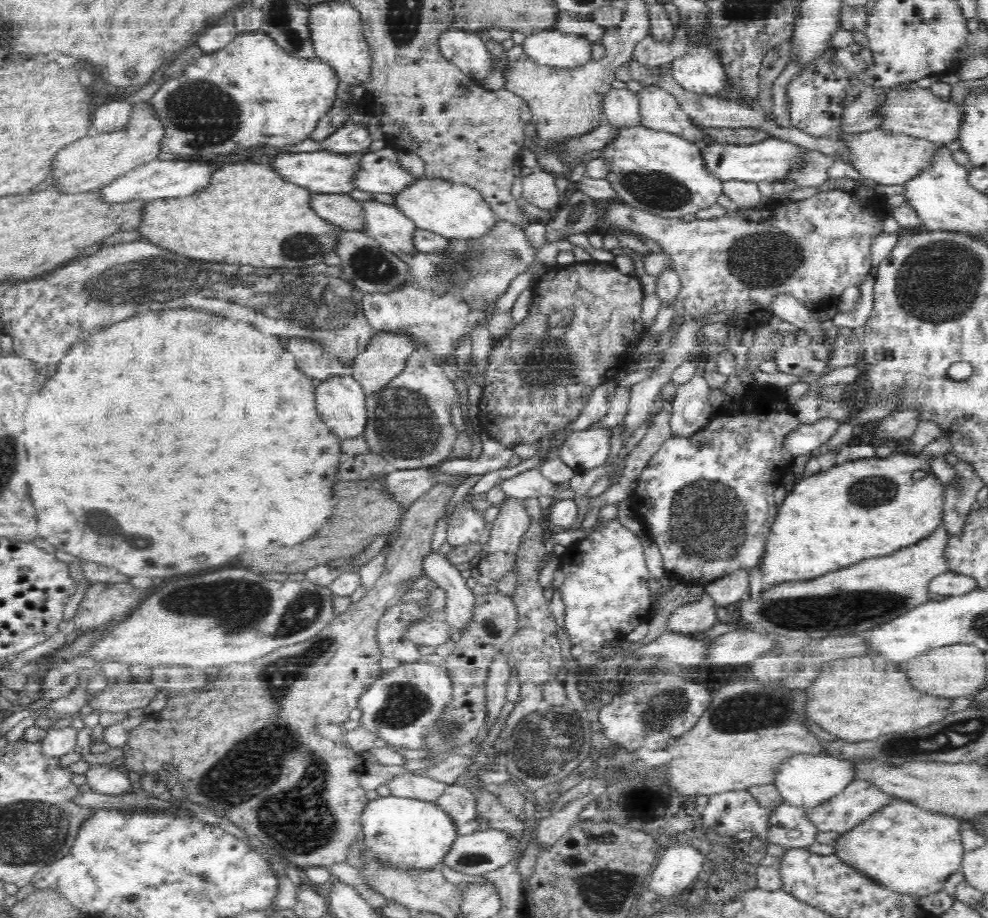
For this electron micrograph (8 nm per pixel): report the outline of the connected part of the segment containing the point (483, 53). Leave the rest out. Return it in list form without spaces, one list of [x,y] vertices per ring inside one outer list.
[[[450,29],[440,43],[442,54],[475,80],[486,78],[497,67],[486,43],[476,33]]]

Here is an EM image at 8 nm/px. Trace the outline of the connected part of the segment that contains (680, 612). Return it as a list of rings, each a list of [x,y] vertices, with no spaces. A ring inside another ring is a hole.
[[[704,596],[702,602],[692,602],[689,605],[681,605],[669,618],[666,626],[670,631],[682,634],[702,634],[709,628],[720,623],[716,617],[716,606],[712,602],[712,597]]]

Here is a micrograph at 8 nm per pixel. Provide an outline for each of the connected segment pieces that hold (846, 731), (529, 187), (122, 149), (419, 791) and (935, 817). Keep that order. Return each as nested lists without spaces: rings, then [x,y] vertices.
[[[860,658],[836,660],[828,664],[826,670],[822,666],[818,682],[810,686],[810,692],[814,692],[814,704],[810,704],[814,722],[836,734],[838,739],[856,742],[876,738],[886,732],[902,733],[938,722],[952,712],[954,697],[940,698],[920,692],[900,670],[868,670],[870,666],[860,664]]]
[[[534,171],[523,177],[521,182],[524,202],[551,211],[563,208],[564,199],[558,193],[556,176],[544,171]]]
[[[152,101],[138,102],[131,106],[130,118],[122,129],[110,133],[90,133],[84,138],[74,140],[58,152],[58,170],[53,178],[61,188],[69,192],[86,192],[86,190],[105,188],[108,184],[131,172],[134,168],[156,160],[160,154],[162,139],[166,130]]]
[[[402,772],[392,776],[386,783],[396,796],[418,797],[422,800],[437,800],[447,783],[440,782],[422,773]]]
[[[896,800],[853,831],[843,833],[836,842],[835,854],[894,892],[912,895],[915,899],[926,897],[944,891],[950,876],[962,871],[967,854],[961,835],[964,827],[965,821],[958,817],[941,815],[911,802]]]

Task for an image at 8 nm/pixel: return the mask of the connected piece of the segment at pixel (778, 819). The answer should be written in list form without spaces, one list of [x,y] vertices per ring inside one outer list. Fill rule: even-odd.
[[[784,802],[773,811],[773,827],[765,838],[785,848],[808,847],[818,842],[818,827],[807,817],[805,809]]]

